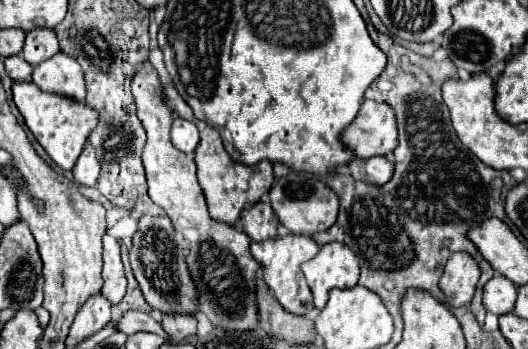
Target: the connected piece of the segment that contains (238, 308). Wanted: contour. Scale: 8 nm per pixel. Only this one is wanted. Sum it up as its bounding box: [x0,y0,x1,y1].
[131,63,261,331]

